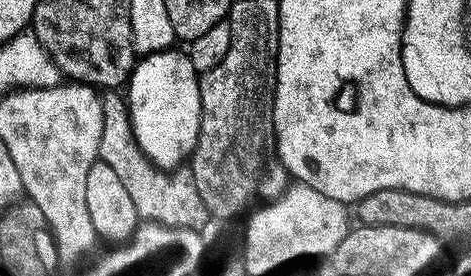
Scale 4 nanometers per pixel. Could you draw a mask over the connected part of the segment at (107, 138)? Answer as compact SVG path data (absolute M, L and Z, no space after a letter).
M114 89L103 90L101 97L102 127L96 132L96 155L98 151L97 158L120 176L124 189L128 189L128 197L132 197L132 205L136 205L139 220L189 231L202 229L208 222L206 206L200 201L200 193L196 193L196 181L189 166L183 165L169 173L158 170L140 149L132 133L125 98Z

